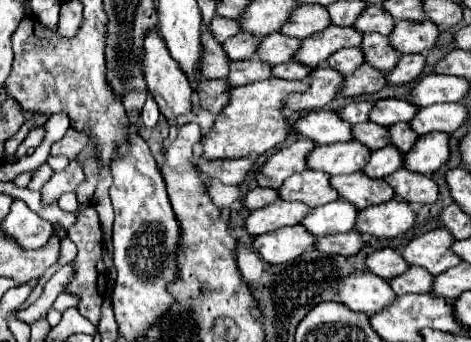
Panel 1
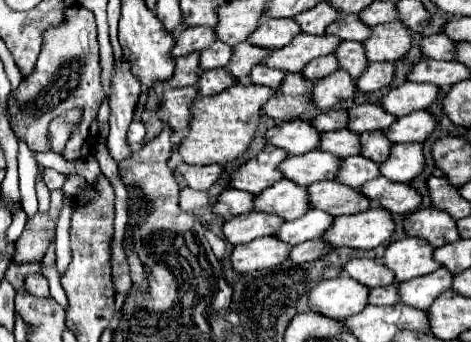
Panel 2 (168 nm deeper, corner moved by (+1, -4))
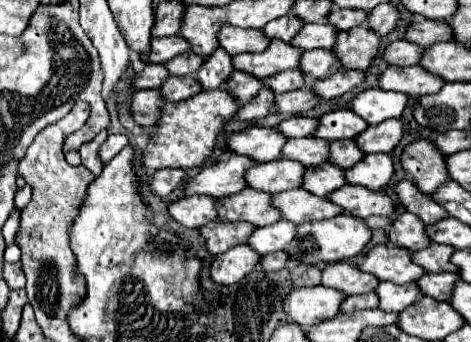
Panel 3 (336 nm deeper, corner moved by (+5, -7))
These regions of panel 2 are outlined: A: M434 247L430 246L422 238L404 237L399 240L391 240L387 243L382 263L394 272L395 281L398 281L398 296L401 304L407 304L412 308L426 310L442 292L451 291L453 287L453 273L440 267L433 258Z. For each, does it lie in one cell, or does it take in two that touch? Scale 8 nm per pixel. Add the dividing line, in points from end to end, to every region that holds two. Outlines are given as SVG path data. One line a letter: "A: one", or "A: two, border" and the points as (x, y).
A: two, border (439, 267), (424, 275), (417, 275), (399, 282)

